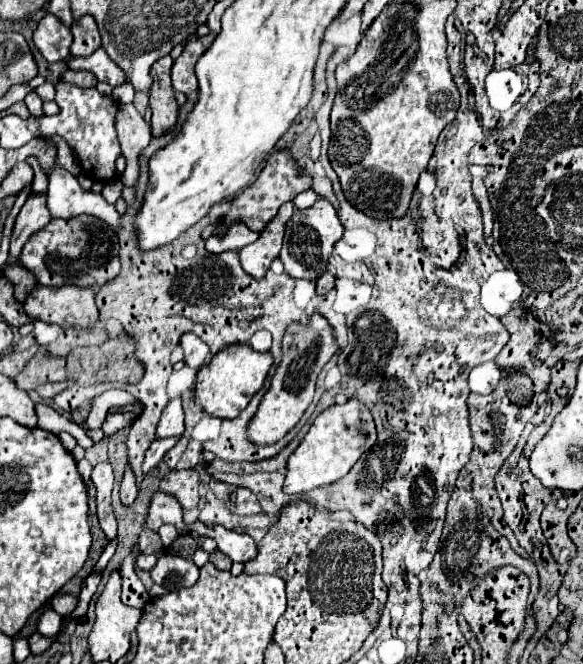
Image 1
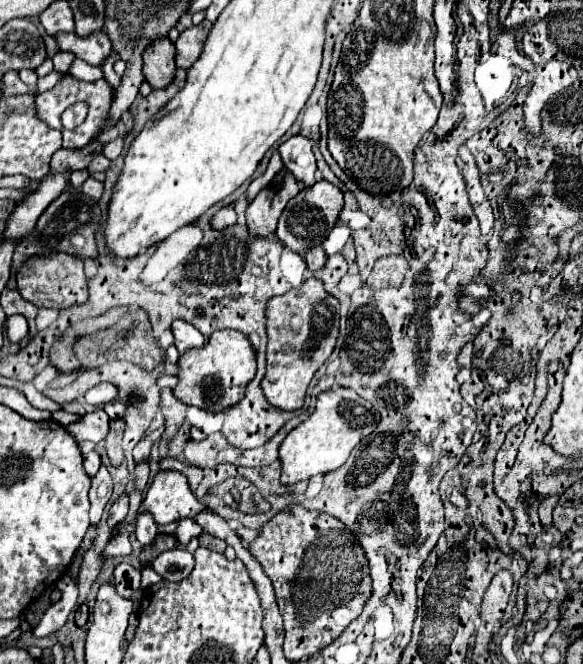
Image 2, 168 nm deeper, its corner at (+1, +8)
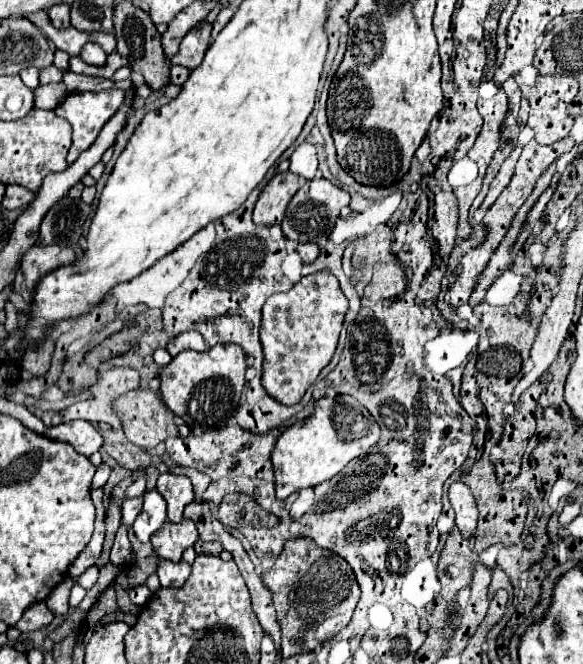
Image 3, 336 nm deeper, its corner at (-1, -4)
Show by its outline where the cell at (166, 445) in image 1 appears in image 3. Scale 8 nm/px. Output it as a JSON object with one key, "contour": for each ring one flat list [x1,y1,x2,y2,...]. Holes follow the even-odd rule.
{"contour":[[143,496,139,498,125,498,123,504,121,504,121,526,131,526,137,518,137,514,141,512,141,500]]}

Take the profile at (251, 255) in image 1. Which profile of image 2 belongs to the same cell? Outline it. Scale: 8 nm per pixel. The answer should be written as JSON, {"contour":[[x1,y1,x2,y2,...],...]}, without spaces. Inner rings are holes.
{"contour":[[287,174,279,192,273,192,273,190,259,192,245,212,249,236,265,238,267,234,273,234,283,208,293,196,297,196,299,190,301,190,301,184,291,174]]}

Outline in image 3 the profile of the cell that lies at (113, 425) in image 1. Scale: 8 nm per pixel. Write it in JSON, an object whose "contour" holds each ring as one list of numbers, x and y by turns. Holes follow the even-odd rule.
{"contour":[[87,420,61,422,57,426,47,428,45,436,49,436,51,440,59,440,59,442,71,444,83,456,91,456,93,452,97,452,103,446,103,436]]}

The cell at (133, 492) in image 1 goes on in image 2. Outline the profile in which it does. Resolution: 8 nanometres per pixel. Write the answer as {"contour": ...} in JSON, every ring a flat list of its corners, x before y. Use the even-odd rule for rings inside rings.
{"contour":[[123,492,123,494,113,502,113,506,111,506,111,510,109,510,109,520,107,520,109,528,113,528,113,526,117,526,119,522,123,522,125,516,127,516,127,510,129,510,129,494]]}

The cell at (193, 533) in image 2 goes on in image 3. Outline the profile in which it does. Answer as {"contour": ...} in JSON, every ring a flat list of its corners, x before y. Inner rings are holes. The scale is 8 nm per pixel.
{"contour":[[183,518,179,524,169,524,165,522,151,538,153,550,159,558,179,562,181,554,185,548,193,546,197,542,197,528,193,520]]}

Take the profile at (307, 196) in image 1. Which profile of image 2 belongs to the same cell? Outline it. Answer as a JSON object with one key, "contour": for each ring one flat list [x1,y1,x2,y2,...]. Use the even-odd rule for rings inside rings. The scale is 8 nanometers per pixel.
{"contour":[[291,136,287,142,279,146,279,154,283,158,285,168,303,184,303,188,311,188,315,180,315,156,311,152,311,140,305,136]]}

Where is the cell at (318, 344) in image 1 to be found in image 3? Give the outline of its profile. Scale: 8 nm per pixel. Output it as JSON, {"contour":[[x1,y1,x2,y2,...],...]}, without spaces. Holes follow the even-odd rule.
{"contour":[[321,270,309,276,303,276,291,290,279,292,269,296,263,306,263,320,261,320,261,346,263,346,263,386,265,390,283,404,297,404,303,398,305,390,317,380,319,372,331,362,333,352,337,348,339,332,343,326,343,318,347,312,347,298,339,288,337,278,329,270]]}

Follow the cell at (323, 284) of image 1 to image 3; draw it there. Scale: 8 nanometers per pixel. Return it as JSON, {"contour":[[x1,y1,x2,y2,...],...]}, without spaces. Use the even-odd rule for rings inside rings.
{"contour":[[301,242,301,244,297,244,297,252,303,258,303,262,309,264,309,262,313,262,317,258,319,246,315,242]]}

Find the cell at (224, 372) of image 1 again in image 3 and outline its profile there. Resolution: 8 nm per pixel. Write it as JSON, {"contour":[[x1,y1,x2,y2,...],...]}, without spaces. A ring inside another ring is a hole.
{"contour":[[217,344,205,352,179,352,159,372,159,394,165,406,179,416,191,432,217,430,219,424,231,418,239,408,241,390,245,386,245,354,237,344]]}

